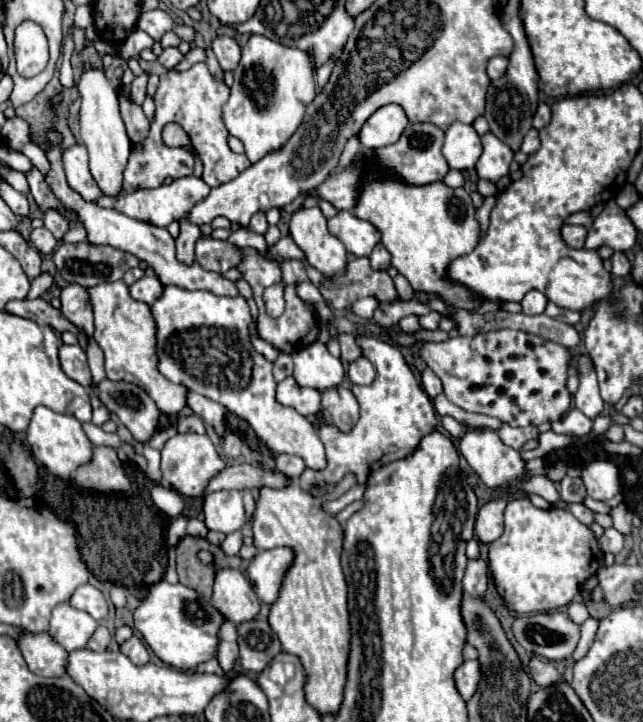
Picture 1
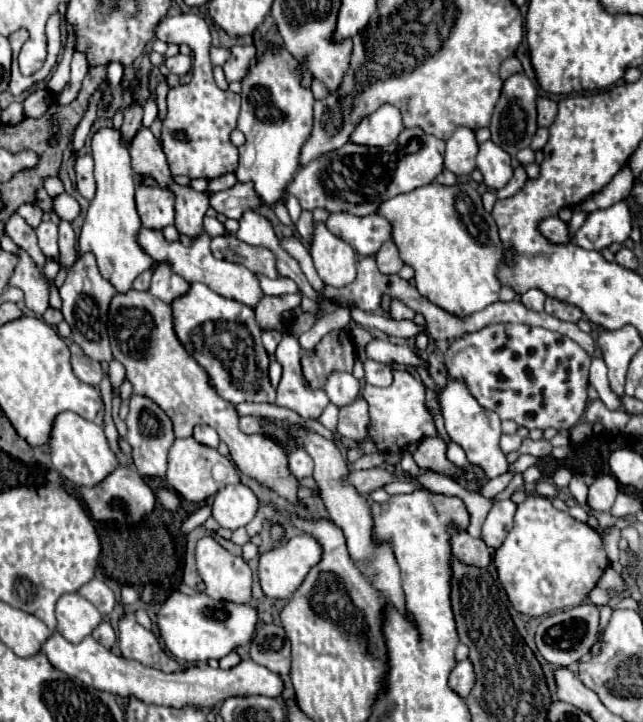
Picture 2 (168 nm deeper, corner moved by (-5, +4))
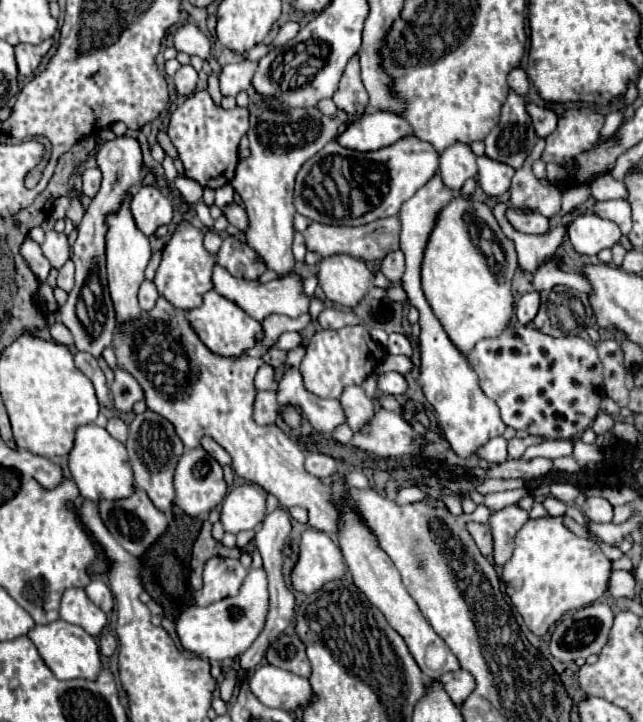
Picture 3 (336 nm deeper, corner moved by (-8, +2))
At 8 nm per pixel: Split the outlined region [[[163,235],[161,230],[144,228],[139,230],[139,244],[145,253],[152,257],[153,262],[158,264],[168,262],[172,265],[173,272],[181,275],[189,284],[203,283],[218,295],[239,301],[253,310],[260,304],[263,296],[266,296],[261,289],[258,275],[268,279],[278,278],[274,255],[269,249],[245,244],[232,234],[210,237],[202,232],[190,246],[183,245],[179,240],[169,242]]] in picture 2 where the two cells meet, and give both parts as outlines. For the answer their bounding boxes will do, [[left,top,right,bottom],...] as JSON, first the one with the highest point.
[[138,229,266,310],[210,234,278,279]]

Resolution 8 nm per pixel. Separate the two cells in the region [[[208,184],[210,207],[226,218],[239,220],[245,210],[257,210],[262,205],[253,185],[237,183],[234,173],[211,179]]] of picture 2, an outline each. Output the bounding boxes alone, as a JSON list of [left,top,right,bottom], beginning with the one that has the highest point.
[[208,173,237,195],[210,183,262,218]]

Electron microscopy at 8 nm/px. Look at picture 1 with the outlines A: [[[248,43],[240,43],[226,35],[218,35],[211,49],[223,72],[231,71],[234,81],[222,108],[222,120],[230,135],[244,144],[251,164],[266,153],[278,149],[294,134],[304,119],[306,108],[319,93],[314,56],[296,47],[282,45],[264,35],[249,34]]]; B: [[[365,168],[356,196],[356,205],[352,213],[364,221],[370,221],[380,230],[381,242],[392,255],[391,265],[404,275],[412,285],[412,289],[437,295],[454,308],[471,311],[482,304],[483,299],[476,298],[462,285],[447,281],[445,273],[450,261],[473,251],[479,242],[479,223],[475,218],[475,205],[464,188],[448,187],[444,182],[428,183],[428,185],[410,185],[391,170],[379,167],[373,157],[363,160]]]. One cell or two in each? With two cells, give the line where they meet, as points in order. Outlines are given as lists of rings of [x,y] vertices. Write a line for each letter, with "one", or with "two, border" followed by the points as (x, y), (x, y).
A: two, border (242, 43), (240, 46), (240, 57), (233, 71)
B: one

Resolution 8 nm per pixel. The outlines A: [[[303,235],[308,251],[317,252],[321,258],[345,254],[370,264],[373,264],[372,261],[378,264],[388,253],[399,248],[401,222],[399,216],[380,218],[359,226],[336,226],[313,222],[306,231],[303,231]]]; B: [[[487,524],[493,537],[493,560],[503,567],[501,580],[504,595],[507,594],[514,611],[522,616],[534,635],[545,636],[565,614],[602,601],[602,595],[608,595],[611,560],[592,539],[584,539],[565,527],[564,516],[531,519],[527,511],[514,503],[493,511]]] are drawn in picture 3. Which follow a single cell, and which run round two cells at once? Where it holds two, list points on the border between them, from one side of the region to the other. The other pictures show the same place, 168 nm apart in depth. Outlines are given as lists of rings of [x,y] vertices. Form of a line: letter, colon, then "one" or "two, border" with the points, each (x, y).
A: one
B: two, border (528, 517), (515, 533), (512, 554), (503, 566)

